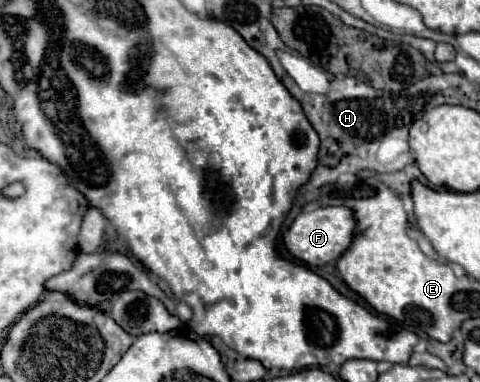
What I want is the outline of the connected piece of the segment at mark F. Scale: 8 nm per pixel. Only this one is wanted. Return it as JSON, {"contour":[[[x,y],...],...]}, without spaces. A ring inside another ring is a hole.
{"contour":[[[321,207],[309,213],[299,213],[289,225],[289,229],[283,233],[285,249],[297,259],[311,267],[321,267],[325,263],[335,261],[351,243],[355,229],[355,219],[351,209],[347,207]]]}

